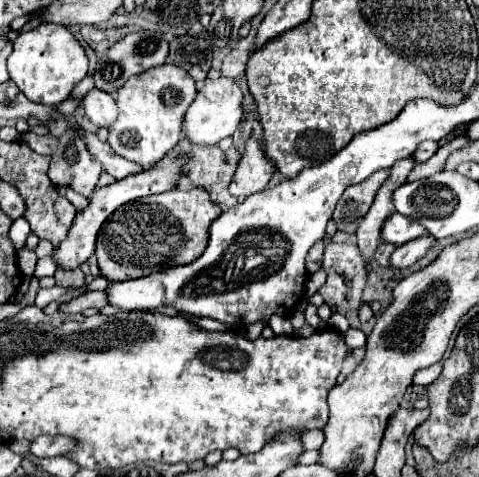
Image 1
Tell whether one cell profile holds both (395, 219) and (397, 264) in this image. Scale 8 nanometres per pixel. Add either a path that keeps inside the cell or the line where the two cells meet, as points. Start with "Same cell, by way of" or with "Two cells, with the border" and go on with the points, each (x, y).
Two cells, with the border (397, 247), (402, 246), (402, 244), (406, 244), (406, 242), (411, 242), (416, 238), (423, 238), (424, 236), (429, 235)

